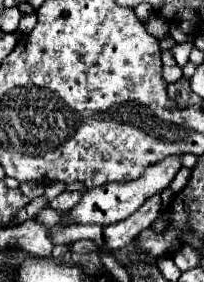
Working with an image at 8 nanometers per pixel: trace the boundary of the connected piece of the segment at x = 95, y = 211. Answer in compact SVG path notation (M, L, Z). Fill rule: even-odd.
M179 155L165 157L165 159L153 163L151 167L147 167L145 173L143 173L139 179L131 181L131 183L107 183L107 187L95 187L95 189L91 189L91 191L85 191L81 203L79 203L69 215L59 215L59 213L51 211L51 207L45 207L45 209L41 209L41 213L37 215L37 219L39 219L41 223L45 223L47 227L53 227L53 225L57 225L57 223L97 223L97 225L101 225L101 227L107 227L107 225L111 225L111 223L117 223L117 221L127 219L127 217L129 217L135 209L139 209L139 205L143 205L151 195L167 189L179 169L181 169L181 157L179 157Z

